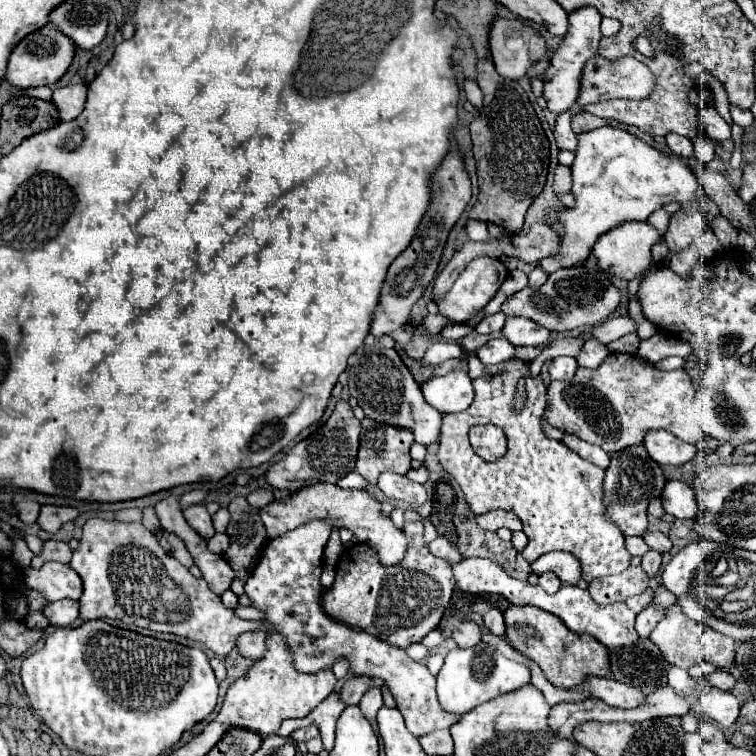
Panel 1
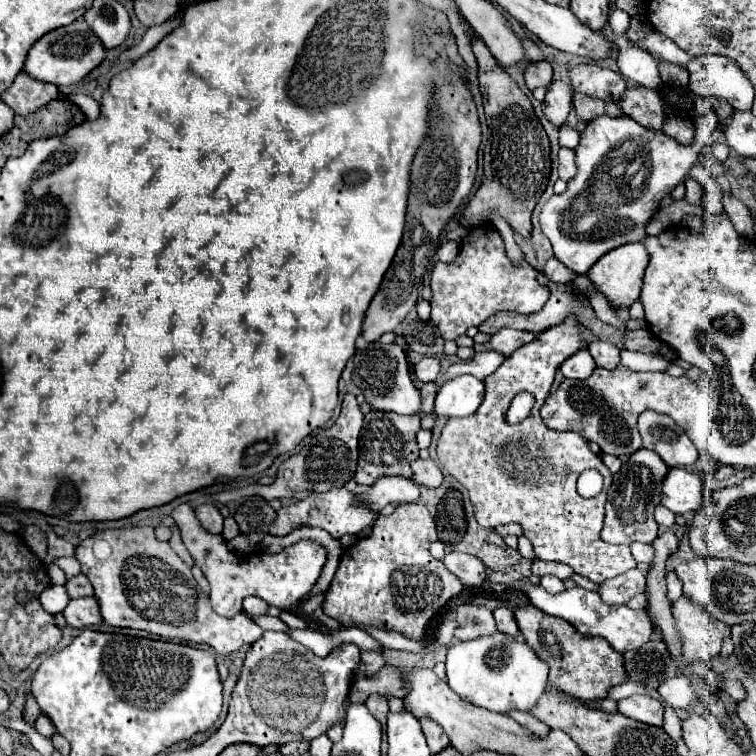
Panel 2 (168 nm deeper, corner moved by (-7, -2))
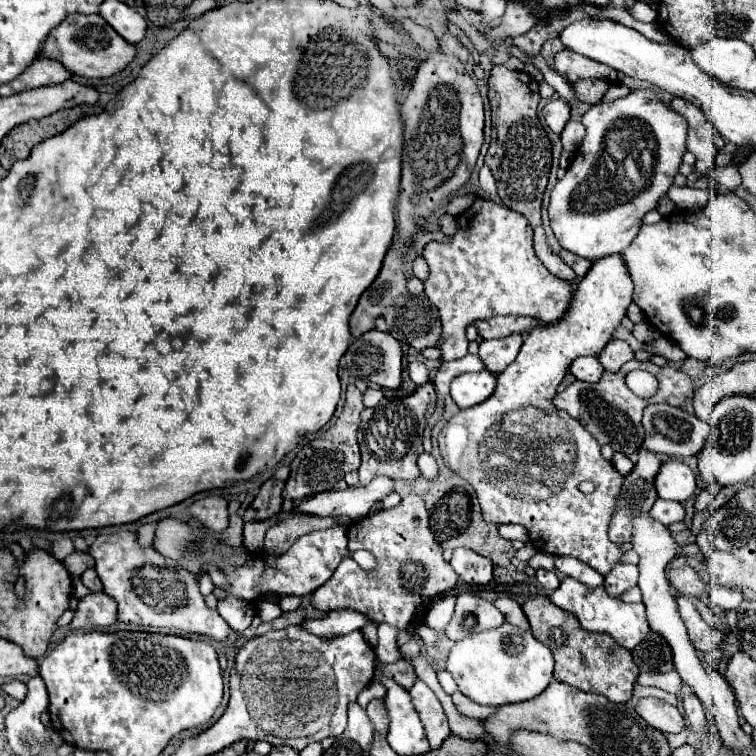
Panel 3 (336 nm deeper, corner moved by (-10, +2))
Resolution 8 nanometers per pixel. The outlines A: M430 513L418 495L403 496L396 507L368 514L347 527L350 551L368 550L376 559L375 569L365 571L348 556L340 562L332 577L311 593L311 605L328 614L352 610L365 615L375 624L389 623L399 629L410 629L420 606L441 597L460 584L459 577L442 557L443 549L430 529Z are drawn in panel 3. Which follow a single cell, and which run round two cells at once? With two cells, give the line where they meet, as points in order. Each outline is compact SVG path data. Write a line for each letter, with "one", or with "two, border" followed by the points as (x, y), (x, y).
A: one

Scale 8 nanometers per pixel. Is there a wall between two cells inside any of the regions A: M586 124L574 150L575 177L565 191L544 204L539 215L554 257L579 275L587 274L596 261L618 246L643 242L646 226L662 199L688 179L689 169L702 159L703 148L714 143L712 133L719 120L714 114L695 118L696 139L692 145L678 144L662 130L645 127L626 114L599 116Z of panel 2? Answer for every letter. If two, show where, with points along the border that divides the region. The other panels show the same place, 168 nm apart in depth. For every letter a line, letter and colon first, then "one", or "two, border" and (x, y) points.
A: one

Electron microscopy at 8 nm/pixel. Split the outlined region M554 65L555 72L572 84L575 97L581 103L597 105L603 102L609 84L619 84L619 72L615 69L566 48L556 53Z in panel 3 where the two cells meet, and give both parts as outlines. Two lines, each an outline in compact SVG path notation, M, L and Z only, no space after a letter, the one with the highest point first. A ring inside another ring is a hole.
M566 48L556 53L554 65L555 72L571 84L581 80L602 80L608 84L619 84L619 72L615 69Z
M581 80L572 84L572 90L575 97L581 103L588 103L588 105L597 105L603 102L604 95L609 89L607 81L602 80Z

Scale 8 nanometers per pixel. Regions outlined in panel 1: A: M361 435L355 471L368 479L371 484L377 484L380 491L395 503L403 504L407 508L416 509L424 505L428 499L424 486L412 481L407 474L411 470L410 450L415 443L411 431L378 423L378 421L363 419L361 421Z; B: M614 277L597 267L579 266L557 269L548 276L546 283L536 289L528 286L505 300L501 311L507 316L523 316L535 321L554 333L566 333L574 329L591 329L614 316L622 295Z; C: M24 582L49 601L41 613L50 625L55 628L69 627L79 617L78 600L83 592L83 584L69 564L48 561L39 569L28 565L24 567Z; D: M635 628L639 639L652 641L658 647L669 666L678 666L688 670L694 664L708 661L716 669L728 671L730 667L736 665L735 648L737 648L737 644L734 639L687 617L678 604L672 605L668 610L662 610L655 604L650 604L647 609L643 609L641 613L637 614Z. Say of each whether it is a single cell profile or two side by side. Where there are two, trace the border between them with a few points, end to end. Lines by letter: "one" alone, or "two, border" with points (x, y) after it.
A: two, border (406, 475), (384, 471), (376, 479), (377, 483)
B: one
C: two, border (77, 600), (60, 599), (49, 602)
D: two, border (665, 610), (663, 617), (651, 631), (649, 639)

